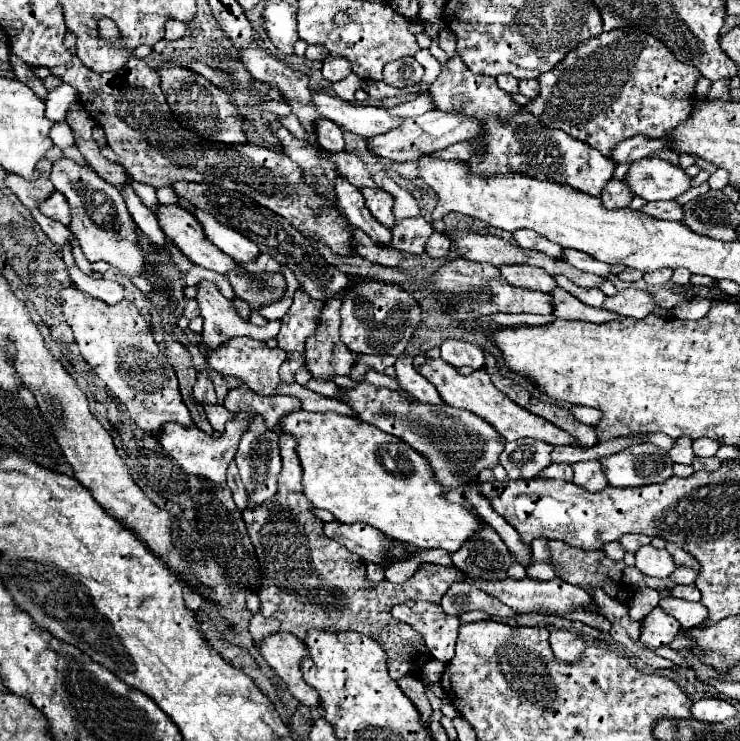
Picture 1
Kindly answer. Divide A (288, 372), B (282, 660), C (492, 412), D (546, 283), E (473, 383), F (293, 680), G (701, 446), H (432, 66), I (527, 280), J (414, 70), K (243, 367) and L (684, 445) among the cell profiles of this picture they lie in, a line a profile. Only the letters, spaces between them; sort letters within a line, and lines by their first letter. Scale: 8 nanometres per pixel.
A
B F
C E
D I
G
H
J
K
L

